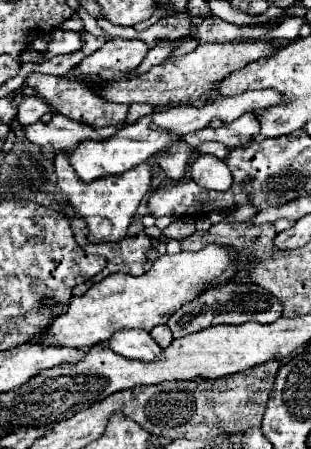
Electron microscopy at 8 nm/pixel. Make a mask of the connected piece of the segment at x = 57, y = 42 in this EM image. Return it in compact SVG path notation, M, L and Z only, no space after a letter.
M54 29L48 41L48 49L44 51L44 59L50 59L52 55L60 55L60 53L74 53L78 49L82 49L84 41L82 41L84 31L62 31L62 29Z

